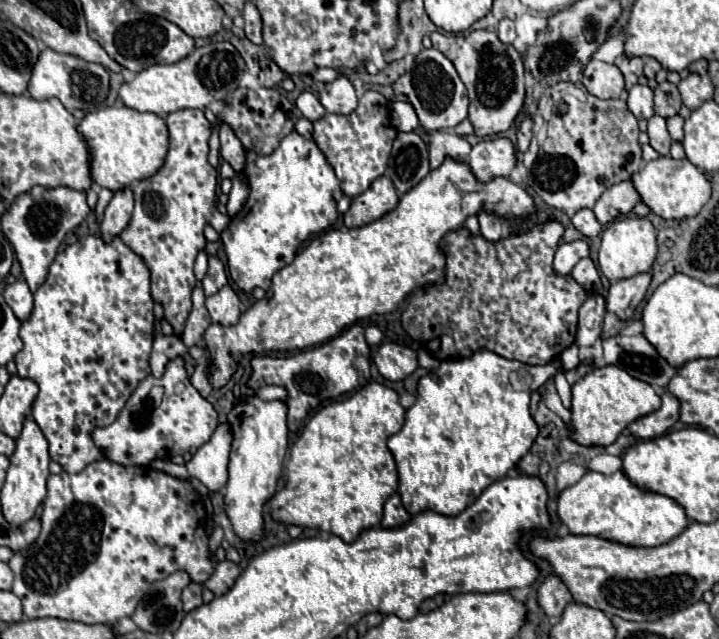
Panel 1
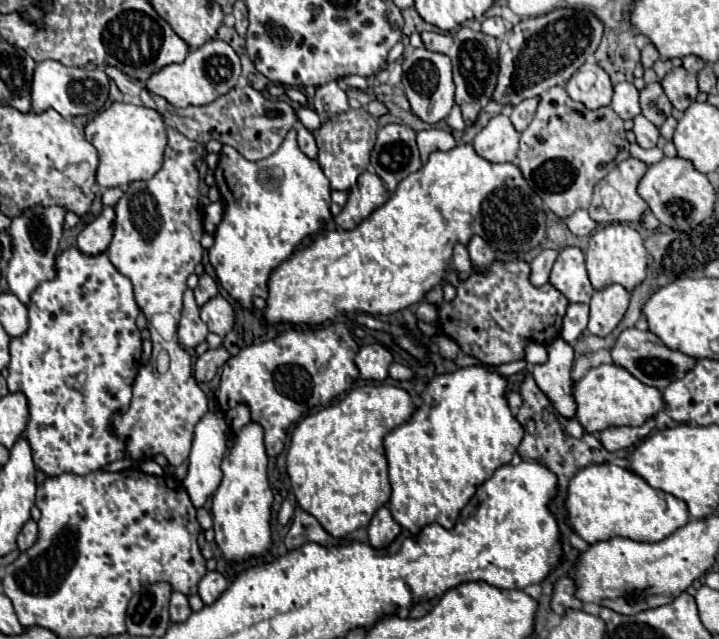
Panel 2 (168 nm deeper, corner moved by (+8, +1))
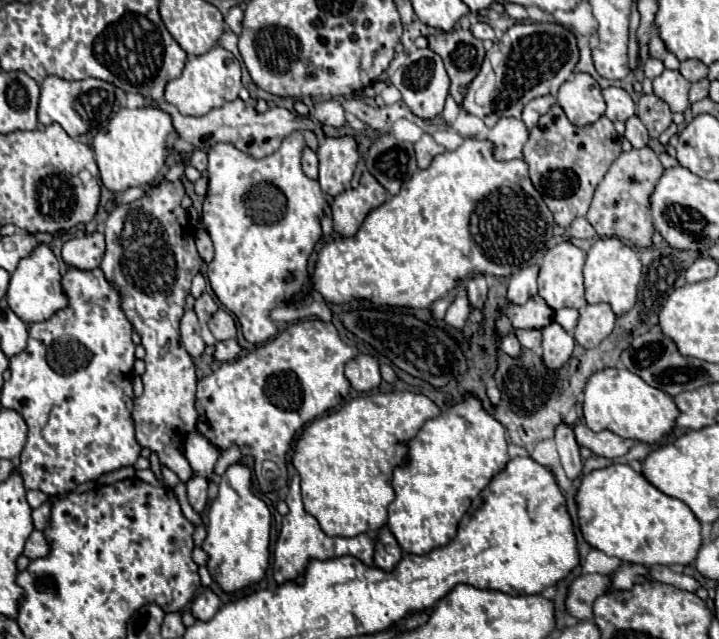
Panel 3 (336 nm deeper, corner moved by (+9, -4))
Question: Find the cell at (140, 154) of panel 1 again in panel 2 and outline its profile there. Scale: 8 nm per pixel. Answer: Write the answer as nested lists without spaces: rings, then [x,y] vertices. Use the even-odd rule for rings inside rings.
[[[113,102],[107,110],[97,114],[87,124],[85,136],[99,152],[97,184],[103,188],[125,188],[135,180],[151,180],[163,164],[167,134],[163,116],[157,110],[125,102]]]

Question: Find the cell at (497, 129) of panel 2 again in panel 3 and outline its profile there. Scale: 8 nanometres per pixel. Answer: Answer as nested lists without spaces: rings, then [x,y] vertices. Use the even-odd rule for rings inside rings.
[[[500,119],[488,133],[488,141],[494,147],[494,157],[502,161],[520,159],[526,139],[528,131],[520,119]]]

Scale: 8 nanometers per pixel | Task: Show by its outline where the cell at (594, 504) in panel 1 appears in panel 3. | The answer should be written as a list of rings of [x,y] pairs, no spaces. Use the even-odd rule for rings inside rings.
[[[610,465],[588,473],[576,493],[578,525],[594,549],[624,563],[688,565],[702,545],[700,521],[680,499],[668,497],[628,465]]]

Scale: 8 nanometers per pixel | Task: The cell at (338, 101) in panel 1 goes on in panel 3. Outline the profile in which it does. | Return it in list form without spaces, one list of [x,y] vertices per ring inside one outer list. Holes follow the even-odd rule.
[[[336,99],[318,103],[318,105],[316,105],[316,119],[318,119],[320,123],[324,123],[324,125],[330,125],[330,127],[342,127],[342,125],[346,123],[342,103],[336,101]]]

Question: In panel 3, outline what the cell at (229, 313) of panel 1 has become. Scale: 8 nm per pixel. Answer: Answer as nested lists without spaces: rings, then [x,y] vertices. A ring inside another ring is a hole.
[[[218,309],[218,311],[212,315],[208,327],[210,327],[212,335],[214,335],[218,341],[226,341],[226,339],[236,337],[236,323],[234,323],[232,315],[230,315],[228,311],[224,311],[224,309]]]

